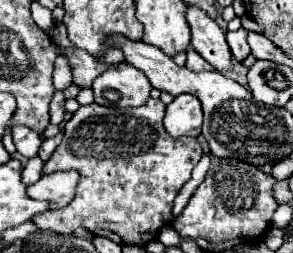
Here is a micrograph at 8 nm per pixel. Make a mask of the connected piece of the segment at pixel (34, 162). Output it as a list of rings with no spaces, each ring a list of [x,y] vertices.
[[[36,156],[35,158],[32,158],[28,160],[23,172],[22,172],[22,181],[25,185],[29,186],[39,178],[41,178],[42,174],[42,168],[43,168],[43,161],[39,158],[39,156]]]

